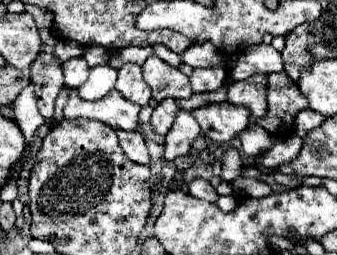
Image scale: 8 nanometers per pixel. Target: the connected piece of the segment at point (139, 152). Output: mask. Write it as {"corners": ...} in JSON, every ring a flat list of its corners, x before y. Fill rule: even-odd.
{"corners":[[117,131,117,137,119,137,119,145,123,147,125,155,139,163,139,165,149,165,151,163,151,155,149,155,149,149,147,149,147,143,143,139,143,135,139,131,135,133,127,133,127,131]]}

